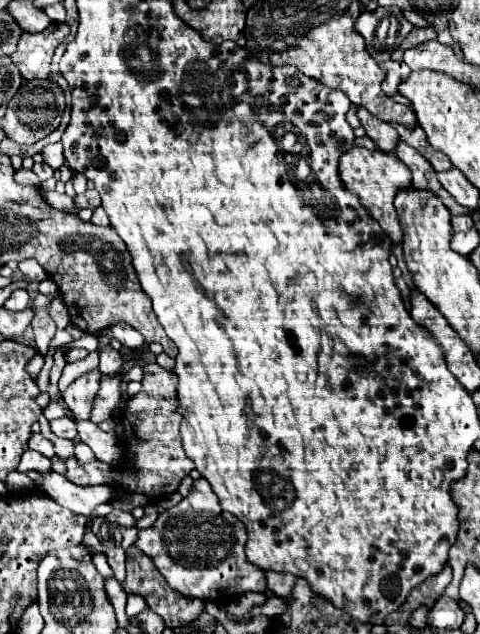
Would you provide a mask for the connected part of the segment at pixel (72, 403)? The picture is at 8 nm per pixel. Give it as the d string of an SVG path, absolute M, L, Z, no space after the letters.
M95 369L79 379L75 379L65 391L63 391L63 401L71 411L71 417L75 421L87 421L91 417L95 393L99 391L99 377L101 373Z

